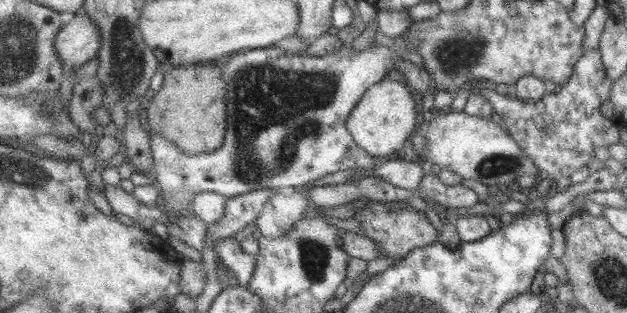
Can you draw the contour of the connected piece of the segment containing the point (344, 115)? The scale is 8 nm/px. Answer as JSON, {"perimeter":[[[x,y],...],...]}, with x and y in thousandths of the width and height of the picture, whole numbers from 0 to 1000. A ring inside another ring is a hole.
{"perimeter":[[[608,144],[579,160],[545,147],[534,169],[515,179],[472,173],[443,150],[389,160],[365,179],[352,198],[357,204],[354,252],[362,275],[365,409],[351,476],[306,498],[241,422],[246,553],[265,668],[274,671],[281,693],[297,690],[311,658],[313,623],[322,613],[346,613],[367,633],[415,601],[463,610],[483,604],[499,575],[555,537],[581,537],[590,550],[600,505],[569,460],[553,399],[555,377],[584,294],[617,252],[641,192],[638,169]]]}

